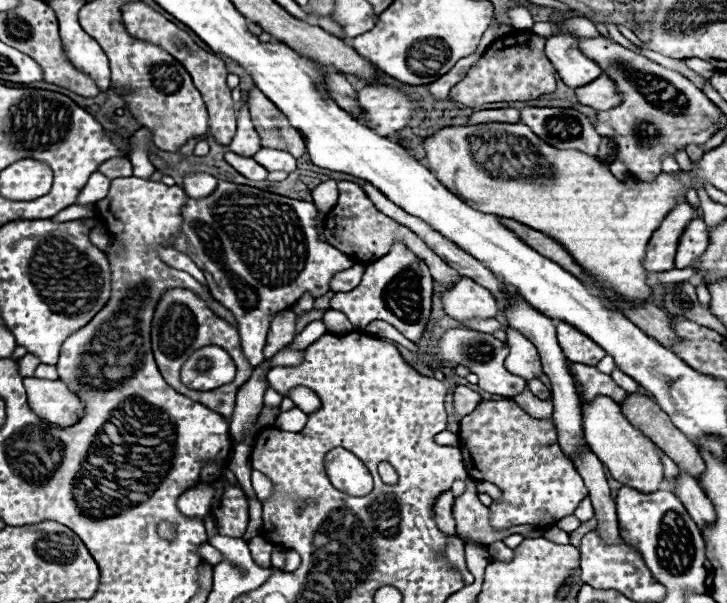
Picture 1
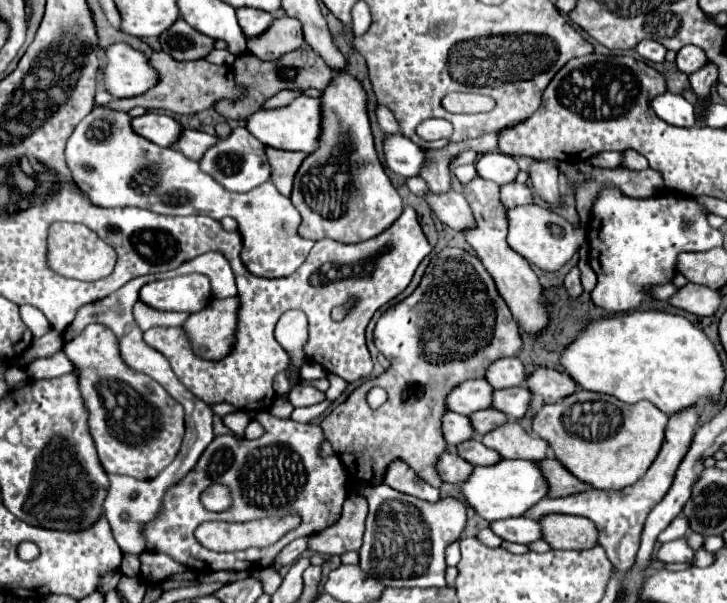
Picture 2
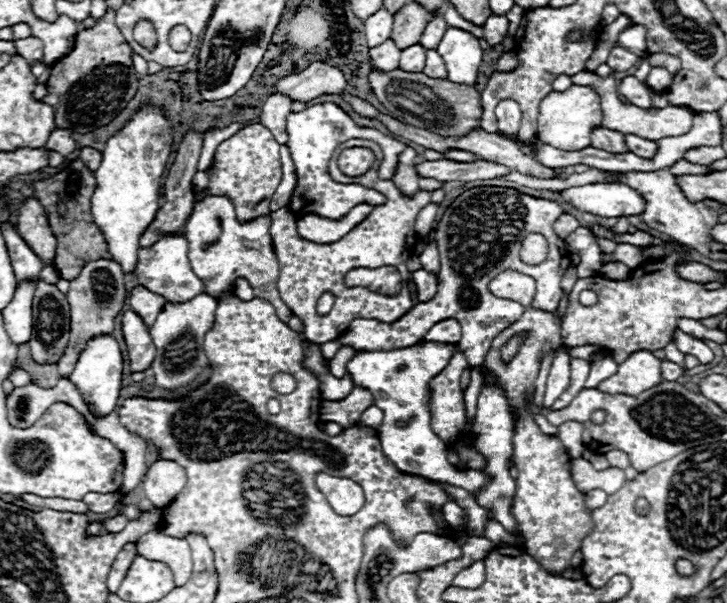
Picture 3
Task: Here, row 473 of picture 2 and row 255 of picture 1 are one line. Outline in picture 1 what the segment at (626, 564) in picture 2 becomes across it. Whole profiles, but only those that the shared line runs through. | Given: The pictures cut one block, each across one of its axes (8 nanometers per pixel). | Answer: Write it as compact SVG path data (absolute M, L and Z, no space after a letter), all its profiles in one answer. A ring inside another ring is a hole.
M688 202L678 204L672 212L668 212L648 244L648 252L644 258L644 266L648 272L666 272L674 268L674 256L680 236L694 218L696 210Z

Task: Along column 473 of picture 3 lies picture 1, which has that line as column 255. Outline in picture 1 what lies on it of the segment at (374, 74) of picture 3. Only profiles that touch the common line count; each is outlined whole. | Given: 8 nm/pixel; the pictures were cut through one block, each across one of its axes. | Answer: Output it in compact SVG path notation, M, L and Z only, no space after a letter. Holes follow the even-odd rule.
M258 88L248 90L248 110L262 146L284 148L296 158L306 152L302 134L290 126L288 118Z

